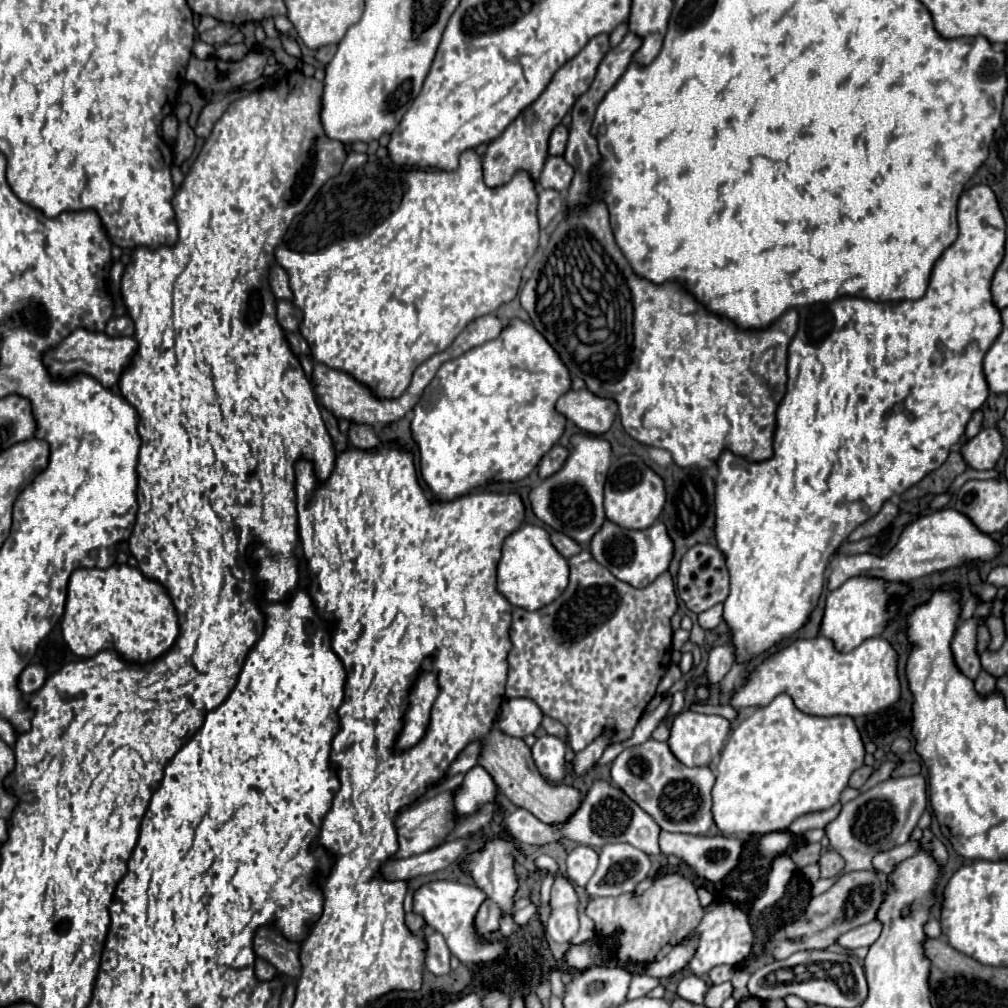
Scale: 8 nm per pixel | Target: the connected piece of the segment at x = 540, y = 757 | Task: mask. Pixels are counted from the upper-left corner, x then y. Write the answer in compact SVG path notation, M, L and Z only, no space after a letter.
M543 734L537 738L533 750L533 760L539 768L539 772L549 780L549 782L559 782L565 778L565 742L557 736Z

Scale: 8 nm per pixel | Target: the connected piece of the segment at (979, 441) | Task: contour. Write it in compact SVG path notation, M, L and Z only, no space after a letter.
M983 428L961 448L961 454L971 468L991 470L1003 454L1003 438L995 428Z

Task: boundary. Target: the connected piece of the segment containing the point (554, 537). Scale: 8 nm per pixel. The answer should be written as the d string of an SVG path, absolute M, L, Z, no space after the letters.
M551 532L551 542L553 546L557 548L557 552L563 556L563 558L571 558L575 554L581 552L581 546L575 544L575 540L571 540L567 534L561 534L561 532Z

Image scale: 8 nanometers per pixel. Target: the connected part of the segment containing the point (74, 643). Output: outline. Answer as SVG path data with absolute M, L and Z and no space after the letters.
M123 564L107 570L79 568L71 574L61 632L75 656L91 658L101 650L115 650L127 662L147 664L173 646L179 624L163 586L145 578L139 568Z

